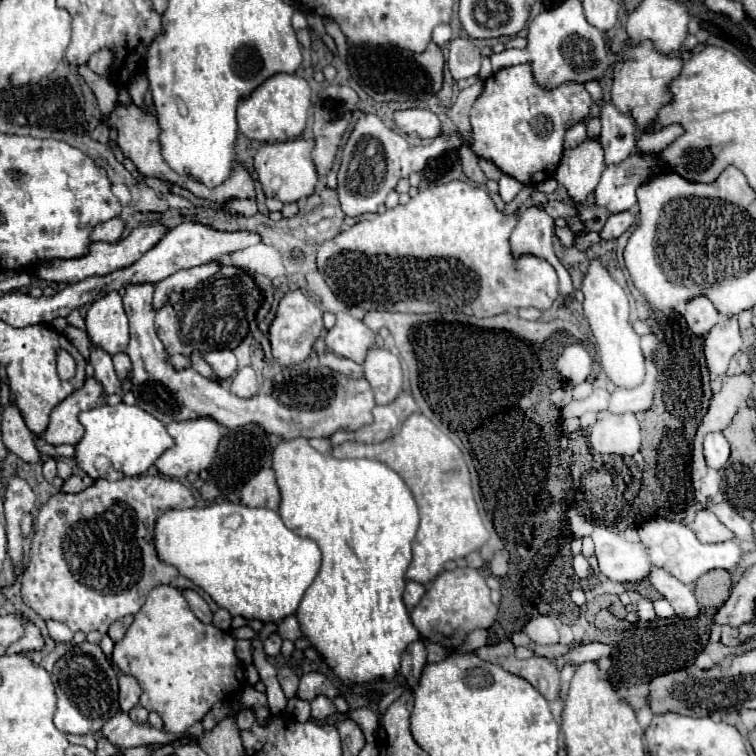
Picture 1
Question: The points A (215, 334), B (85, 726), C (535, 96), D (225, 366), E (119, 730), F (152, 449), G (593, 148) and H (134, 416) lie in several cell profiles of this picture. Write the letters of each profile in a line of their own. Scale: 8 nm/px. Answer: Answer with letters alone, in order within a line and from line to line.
A
B
C
D
E
F H
G

